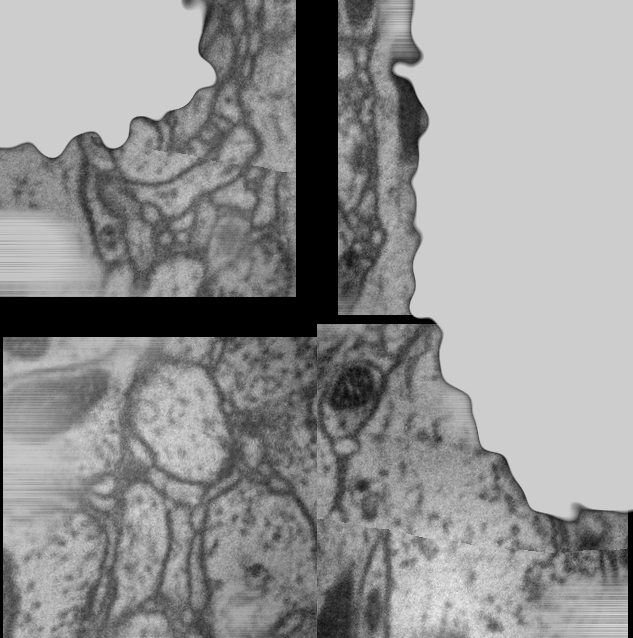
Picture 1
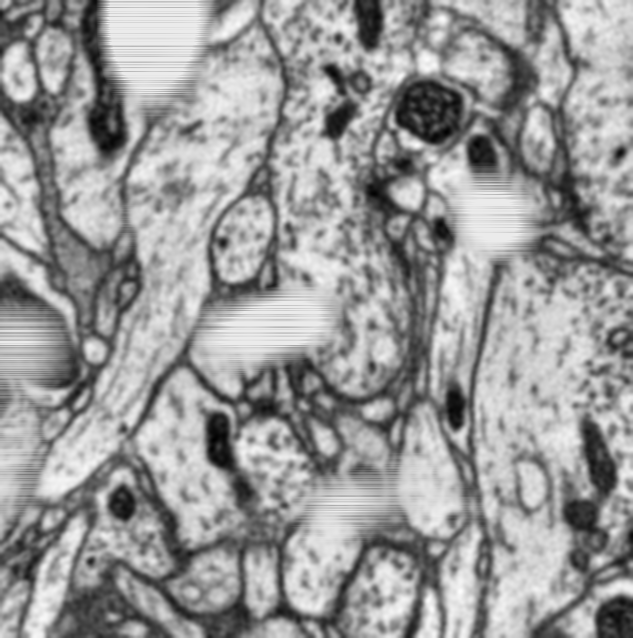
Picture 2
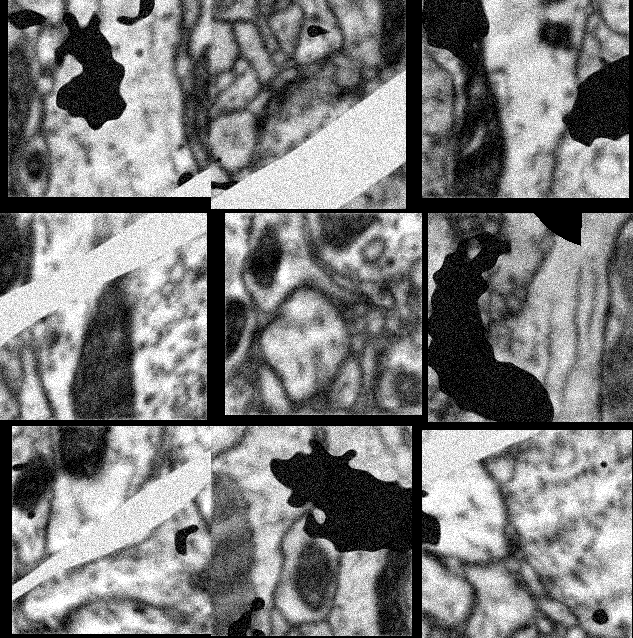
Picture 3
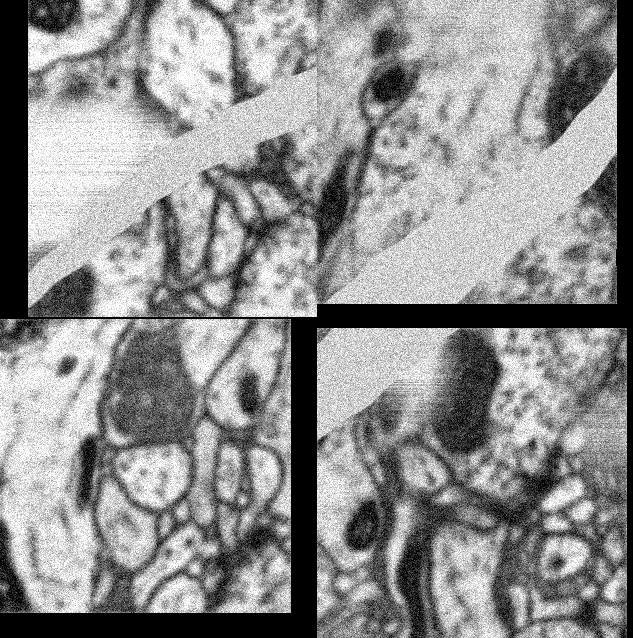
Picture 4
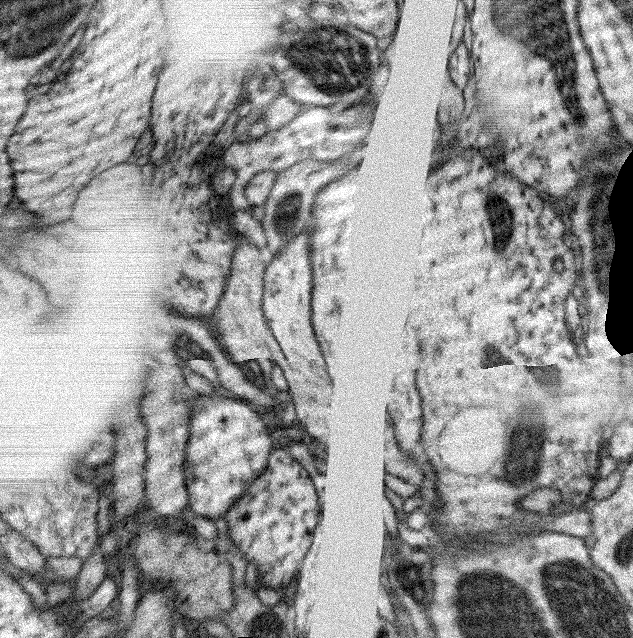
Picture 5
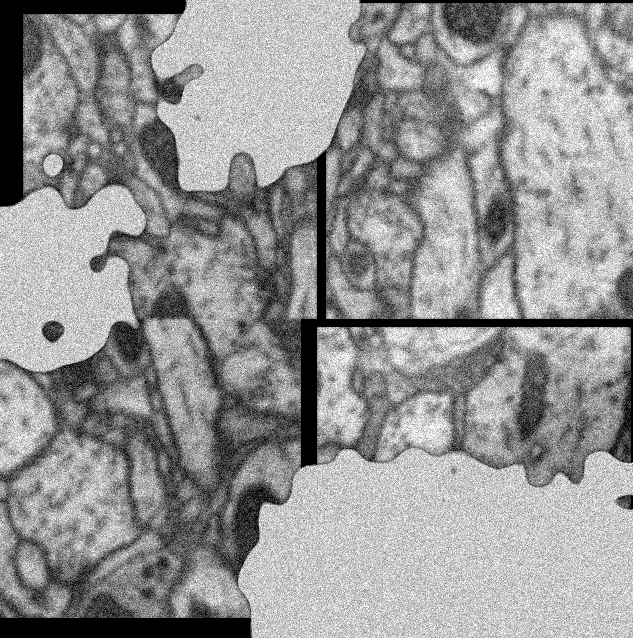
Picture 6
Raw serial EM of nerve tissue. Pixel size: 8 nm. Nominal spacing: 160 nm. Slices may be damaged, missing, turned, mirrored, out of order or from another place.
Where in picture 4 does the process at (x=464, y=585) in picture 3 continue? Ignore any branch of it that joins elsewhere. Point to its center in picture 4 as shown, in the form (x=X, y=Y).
(x=190, y=196)

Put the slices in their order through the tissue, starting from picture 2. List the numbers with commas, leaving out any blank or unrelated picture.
2, 5, 6, 1, 4, 3

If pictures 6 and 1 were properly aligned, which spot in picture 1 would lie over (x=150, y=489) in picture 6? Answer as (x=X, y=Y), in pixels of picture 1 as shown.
(x=350, y=214)

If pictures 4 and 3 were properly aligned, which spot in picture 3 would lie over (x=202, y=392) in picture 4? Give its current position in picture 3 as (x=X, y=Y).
(x=270, y=604)

